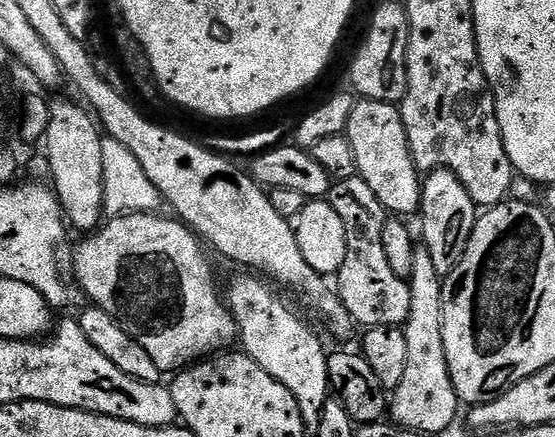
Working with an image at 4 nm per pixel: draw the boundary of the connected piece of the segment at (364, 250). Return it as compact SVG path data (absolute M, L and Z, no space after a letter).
M343 178L334 181L329 187L327 200L339 212L343 220L343 228L347 228L347 260L343 260L343 268L335 276L335 289L340 294L347 312L351 312L354 323L358 327L399 326L404 327L407 316L411 312L411 292L406 279L391 272L391 264L387 264L387 252L383 252L383 224L387 211L379 200L375 200L375 192L361 178Z

